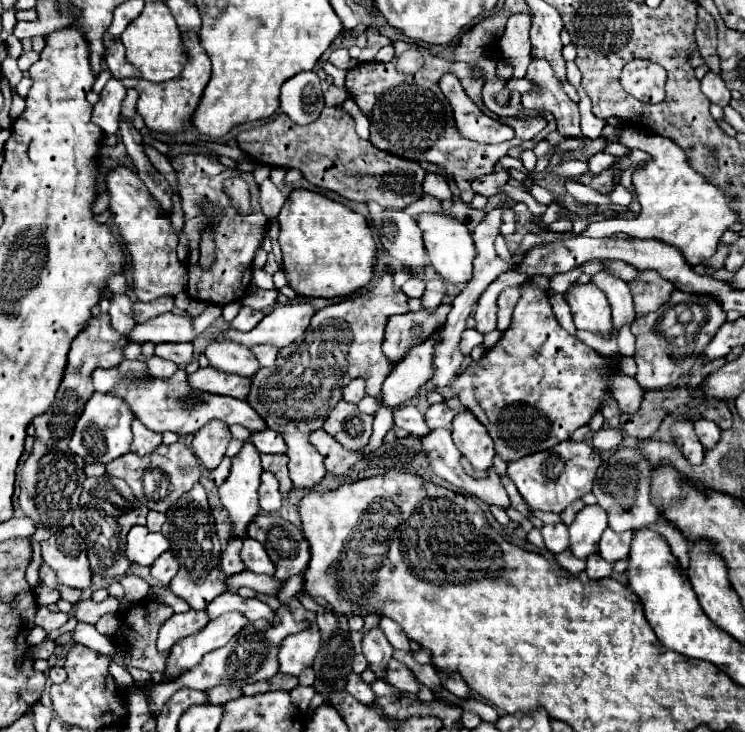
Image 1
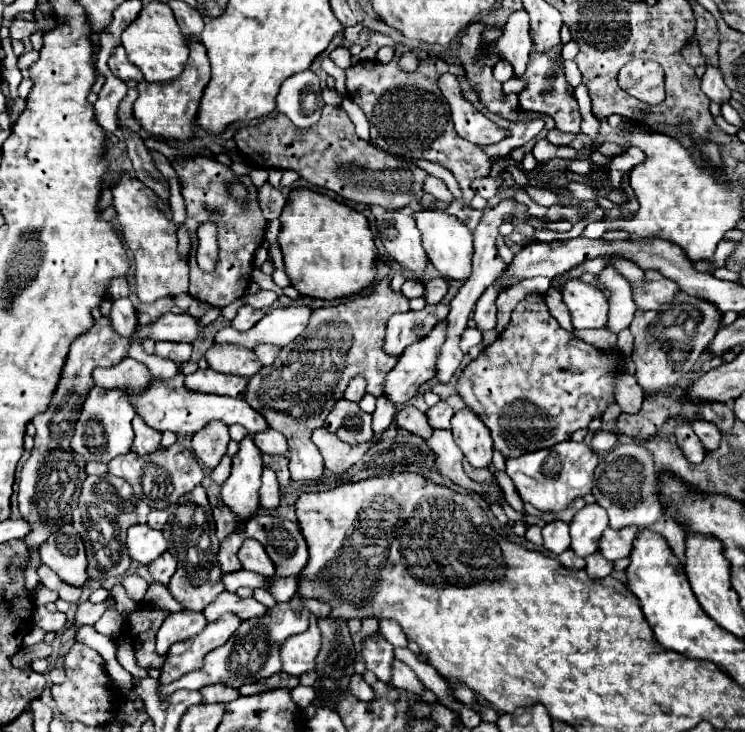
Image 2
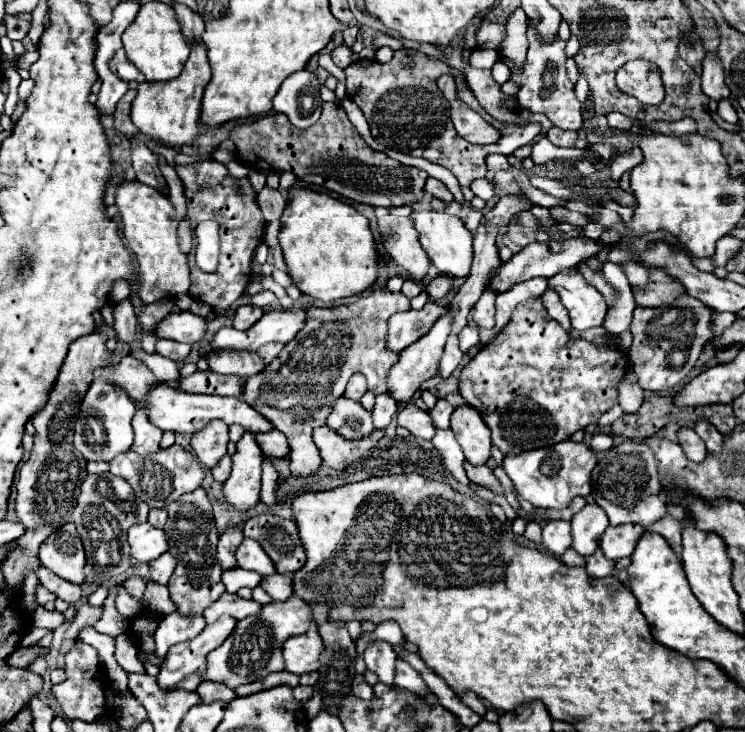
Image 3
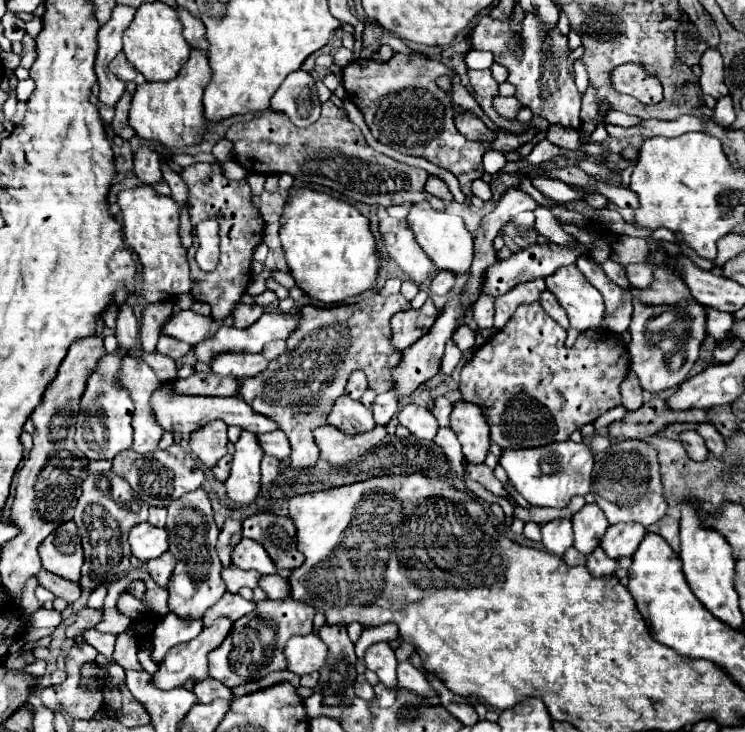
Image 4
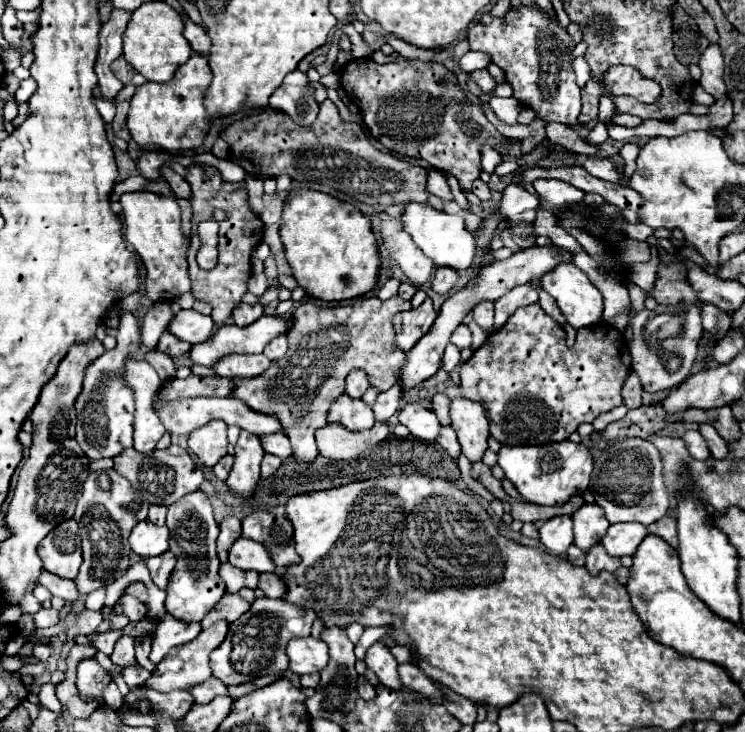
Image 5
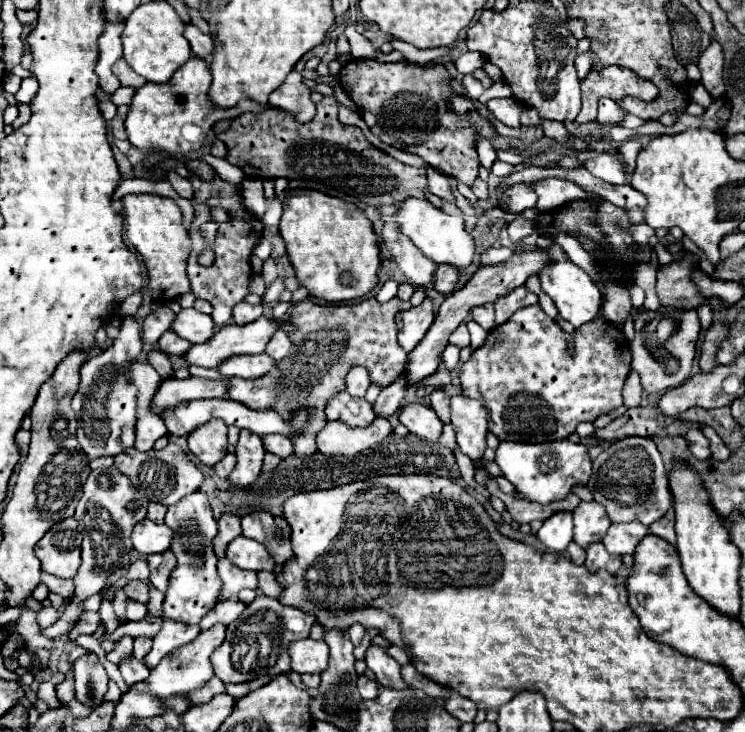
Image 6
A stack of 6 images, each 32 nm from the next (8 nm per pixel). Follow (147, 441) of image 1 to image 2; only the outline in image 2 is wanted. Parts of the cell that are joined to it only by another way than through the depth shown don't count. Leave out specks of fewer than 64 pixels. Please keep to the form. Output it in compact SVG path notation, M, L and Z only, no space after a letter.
M136 416L132 420L132 428L134 428L134 444L132 444L132 452L136 454L152 454L156 452L156 448L160 446L160 438L162 432L156 432L154 428L148 428L148 424L144 424L144 420L140 416Z

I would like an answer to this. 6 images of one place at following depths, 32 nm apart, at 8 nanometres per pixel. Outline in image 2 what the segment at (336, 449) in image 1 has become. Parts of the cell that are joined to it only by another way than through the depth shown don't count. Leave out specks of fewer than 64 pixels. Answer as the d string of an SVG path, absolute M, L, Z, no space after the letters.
M324 426L318 428L312 434L312 442L316 442L324 458L324 466L330 468L332 472L346 472L374 446L374 442L368 440L368 444L356 444L356 448L352 448L352 444L344 444L338 436L332 436L332 432L326 432L326 430L328 428Z

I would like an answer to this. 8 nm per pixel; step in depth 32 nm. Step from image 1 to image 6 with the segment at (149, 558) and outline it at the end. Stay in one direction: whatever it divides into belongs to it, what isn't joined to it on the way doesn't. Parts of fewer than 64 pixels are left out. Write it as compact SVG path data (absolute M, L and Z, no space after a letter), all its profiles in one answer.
M146 518L134 526L132 544L142 554L154 554L154 552L168 550L172 536L174 532L166 524L156 524Z

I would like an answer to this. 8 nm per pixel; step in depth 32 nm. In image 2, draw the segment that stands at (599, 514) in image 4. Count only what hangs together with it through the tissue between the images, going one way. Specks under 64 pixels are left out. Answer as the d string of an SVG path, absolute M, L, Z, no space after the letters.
M596 504L584 506L570 524L570 536L572 536L570 548L582 558L590 556L592 552L598 550L598 542L606 526L608 526L608 516L604 508Z

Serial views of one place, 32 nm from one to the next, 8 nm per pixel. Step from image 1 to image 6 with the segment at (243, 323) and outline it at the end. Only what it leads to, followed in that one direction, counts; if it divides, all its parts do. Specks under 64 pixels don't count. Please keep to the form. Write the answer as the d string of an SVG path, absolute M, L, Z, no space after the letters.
M240 302L240 304L236 304L236 308L234 308L234 320L236 320L236 324L248 324L248 322L254 322L256 318L260 318L262 316L262 304L256 304L256 306L252 306L252 304L248 304L248 302Z

